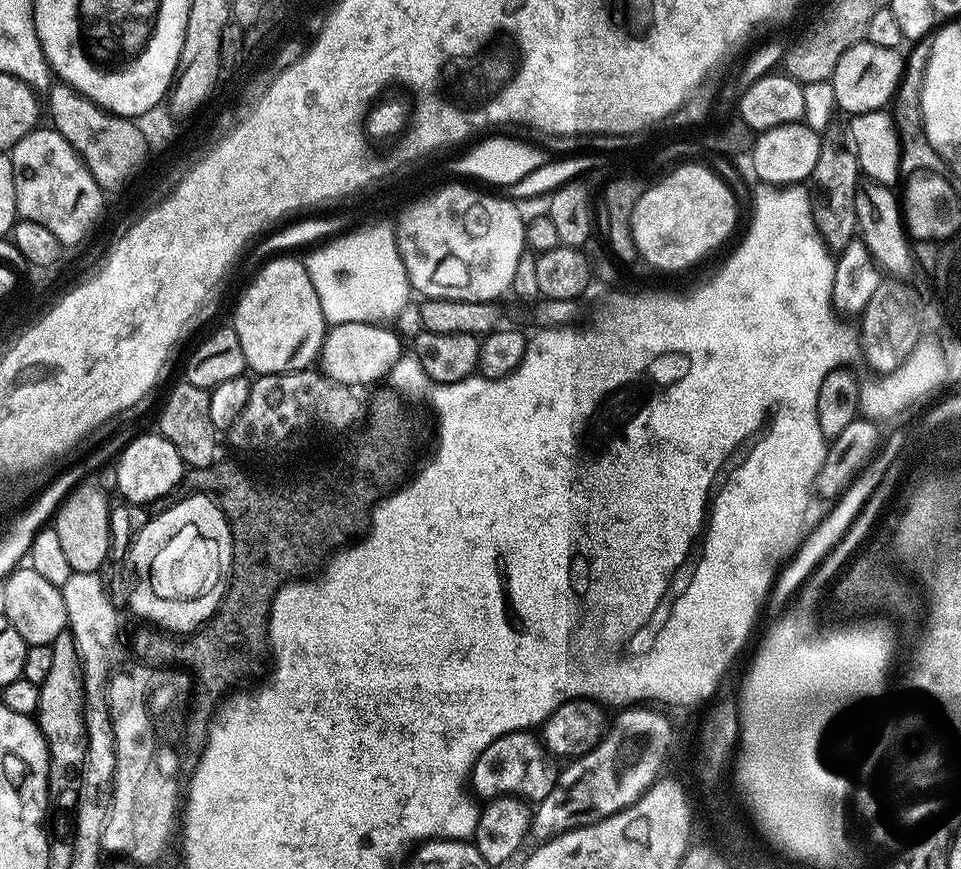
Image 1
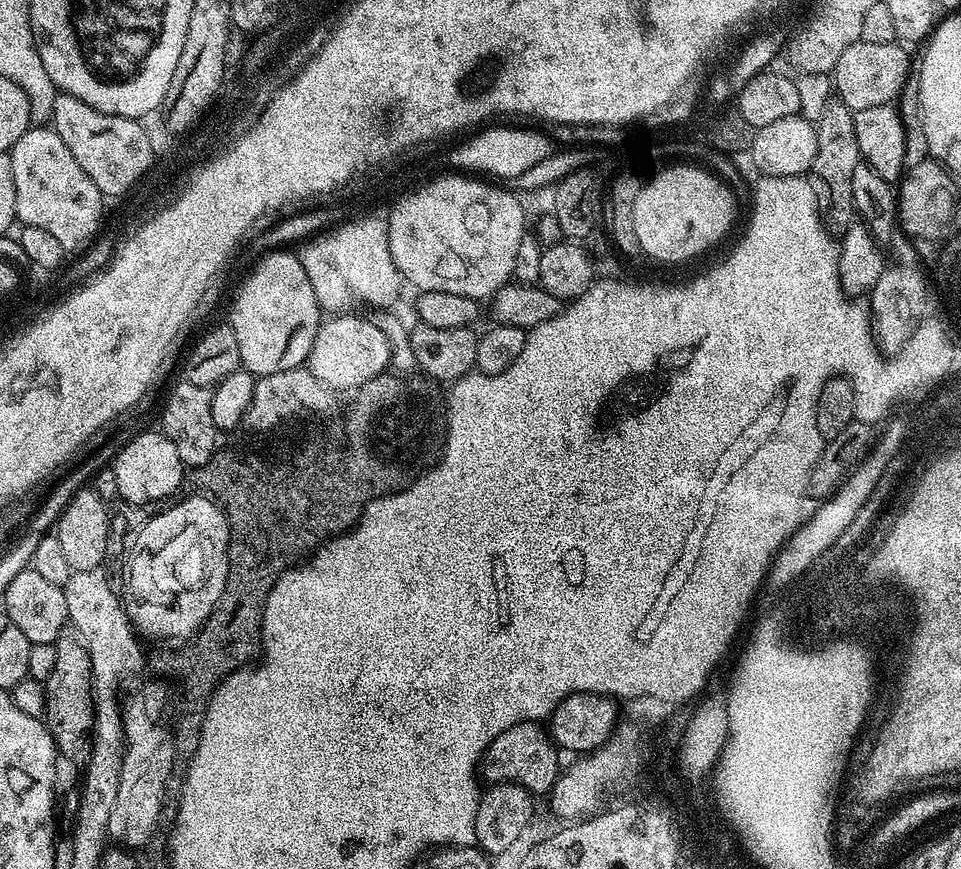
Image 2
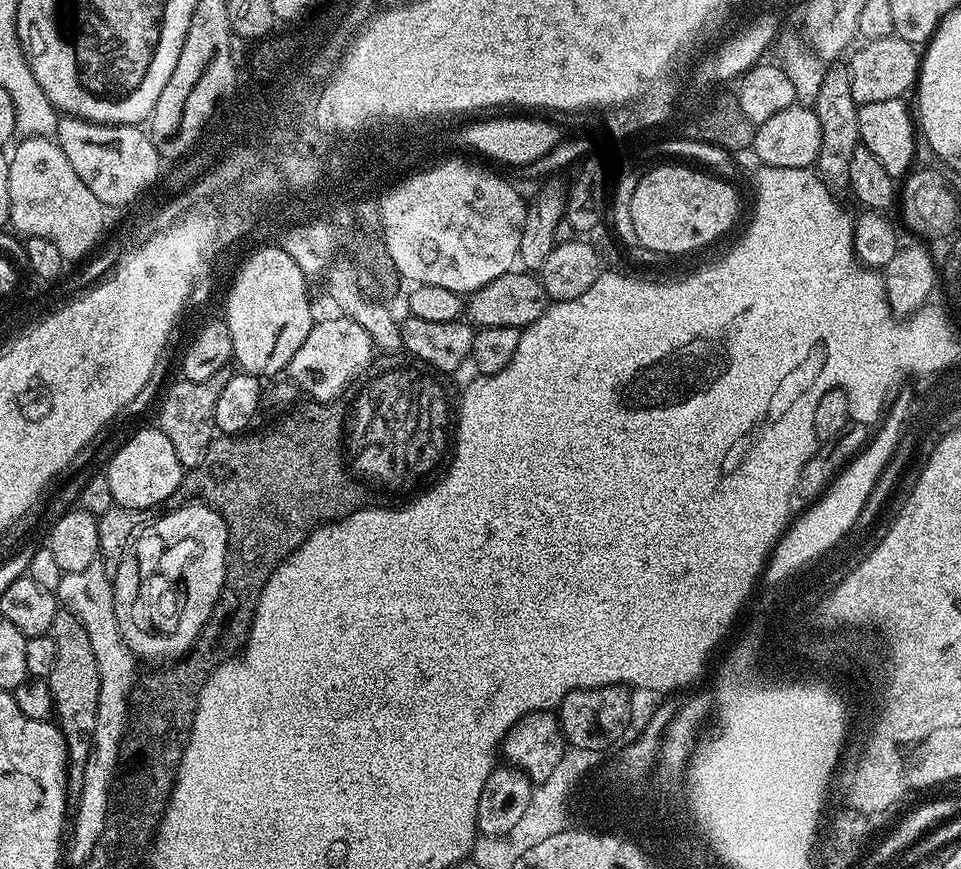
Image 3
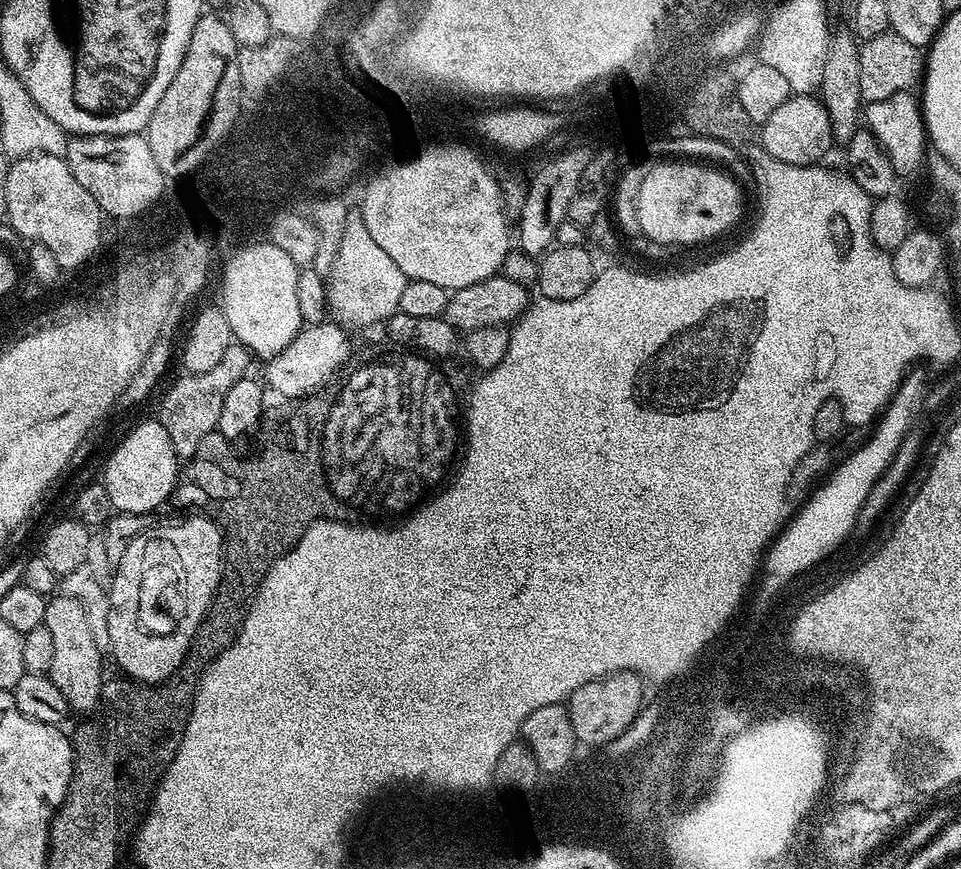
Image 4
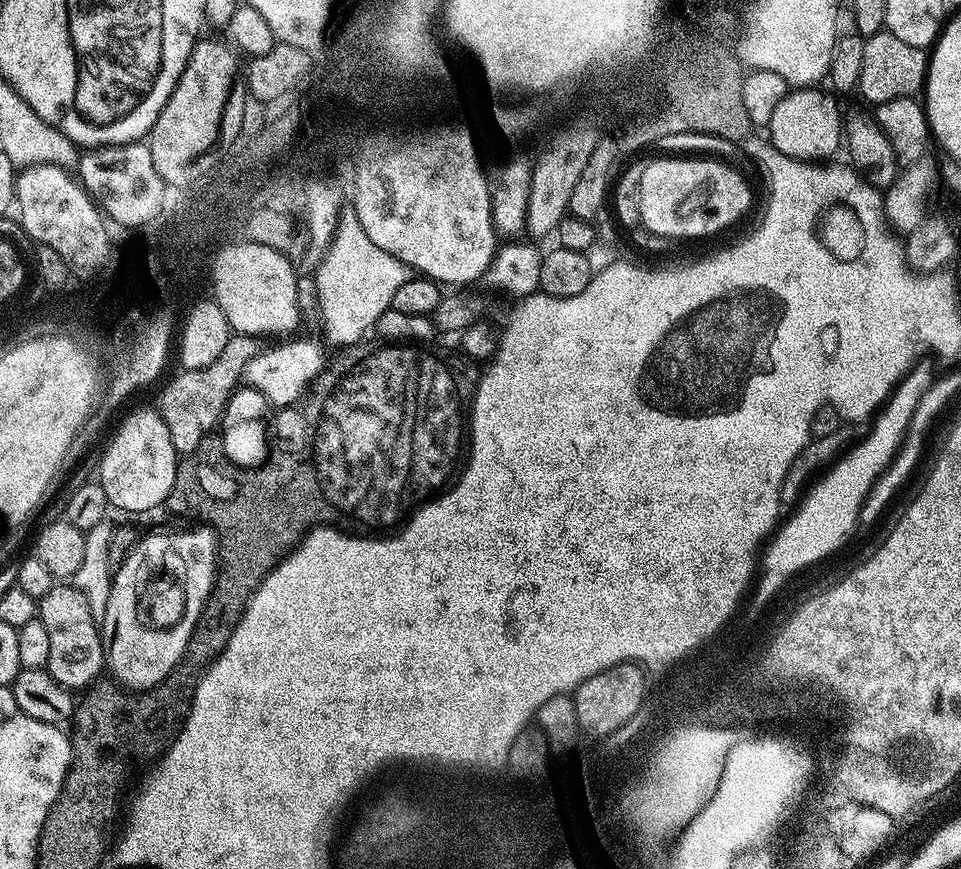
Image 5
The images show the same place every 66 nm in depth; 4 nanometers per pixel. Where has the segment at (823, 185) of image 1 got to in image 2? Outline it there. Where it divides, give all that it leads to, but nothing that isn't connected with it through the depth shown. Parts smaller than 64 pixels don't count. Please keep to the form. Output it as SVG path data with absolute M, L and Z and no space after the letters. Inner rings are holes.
M839 98L828 101L826 110L822 110L819 120L815 121L818 150L810 169L811 175L824 188L822 192L822 216L826 227L833 234L843 234L854 221L858 213L854 206L854 170L862 162L858 134L854 134L854 113Z

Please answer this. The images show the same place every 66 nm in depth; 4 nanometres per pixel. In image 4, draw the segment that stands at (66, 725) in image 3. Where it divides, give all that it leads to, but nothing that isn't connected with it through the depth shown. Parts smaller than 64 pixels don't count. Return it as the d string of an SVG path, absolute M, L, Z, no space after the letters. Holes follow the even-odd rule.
M56 594L45 606L44 625L50 630L54 641L54 659L50 662L47 675L65 696L69 709L75 712L92 712L96 703L102 700L102 683L100 671L104 668L104 660L100 657L101 641L90 630L90 618L86 618L86 610L82 602L63 594Z

